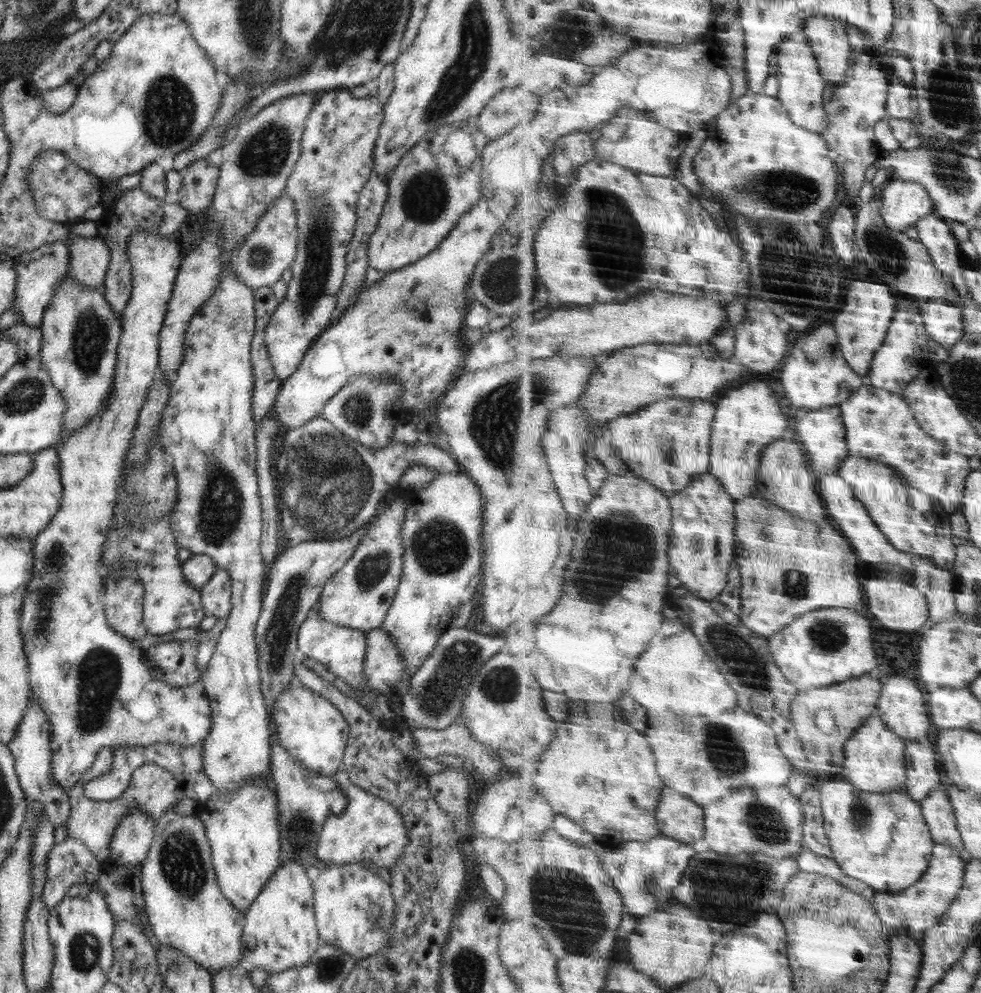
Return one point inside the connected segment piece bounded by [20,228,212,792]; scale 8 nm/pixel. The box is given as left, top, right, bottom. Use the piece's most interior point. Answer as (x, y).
(94, 685)

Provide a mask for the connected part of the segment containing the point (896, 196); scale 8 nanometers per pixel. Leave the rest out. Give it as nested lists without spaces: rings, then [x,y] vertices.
[[[891,178],[881,188],[883,209],[882,214],[892,229],[906,231],[910,226],[916,226],[923,218],[936,214],[933,195],[928,187],[921,182],[912,182]]]

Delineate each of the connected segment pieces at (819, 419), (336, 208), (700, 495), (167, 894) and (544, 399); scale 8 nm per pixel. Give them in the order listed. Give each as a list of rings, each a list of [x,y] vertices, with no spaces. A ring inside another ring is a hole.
[[[832,406],[832,408],[826,407],[806,414],[800,420],[798,432],[800,432],[800,436],[797,439],[807,446],[807,450],[810,453],[811,468],[816,473],[819,473],[820,476],[840,474],[845,460],[851,456],[843,408]]]
[[[330,89],[318,100],[305,120],[302,133],[300,158],[295,162],[292,174],[287,178],[283,195],[293,200],[297,218],[297,253],[292,264],[292,280],[288,284],[285,299],[278,303],[265,330],[265,345],[270,362],[278,375],[285,381],[300,366],[306,351],[319,335],[335,320],[337,294],[344,283],[346,253],[355,233],[356,207],[360,191],[373,172],[374,150],[382,124],[383,105],[378,97],[368,95],[356,98],[349,89]]]
[[[714,473],[696,478],[688,489],[672,497],[674,509],[670,559],[685,587],[706,600],[725,592],[737,558],[737,502]]]
[[[179,815],[164,826],[162,833],[153,838],[146,858],[141,862],[141,885],[145,912],[154,936],[161,945],[179,950],[190,957],[212,976],[222,968],[243,965],[242,935],[245,913],[234,908],[222,894],[211,861],[211,846],[205,826],[196,815]]]
[[[562,354],[554,358],[540,358],[536,360],[518,358],[512,362],[505,362],[491,366],[488,370],[475,370],[474,372],[461,372],[452,385],[444,392],[444,396],[436,403],[438,406],[437,418],[439,426],[442,427],[443,434],[447,436],[448,444],[450,444],[449,453],[459,462],[462,473],[468,475],[480,489],[482,499],[484,501],[483,520],[486,524],[483,525],[482,531],[482,574],[484,578],[484,588],[480,592],[482,596],[482,612],[484,618],[490,626],[494,628],[506,628],[512,626],[516,620],[538,620],[544,618],[546,614],[550,614],[558,602],[564,596],[564,584],[566,584],[566,568],[570,564],[572,552],[574,552],[574,538],[570,534],[570,524],[572,524],[571,516],[565,509],[562,496],[558,492],[557,482],[555,481],[553,471],[550,470],[549,457],[545,451],[544,438],[545,434],[549,432],[550,417],[558,409],[565,407],[572,403],[578,403],[581,397],[587,392],[589,382],[594,378],[601,363],[594,360],[594,356],[570,356],[569,354]]]

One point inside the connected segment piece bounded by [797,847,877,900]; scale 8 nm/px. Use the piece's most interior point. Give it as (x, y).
(811, 862)

